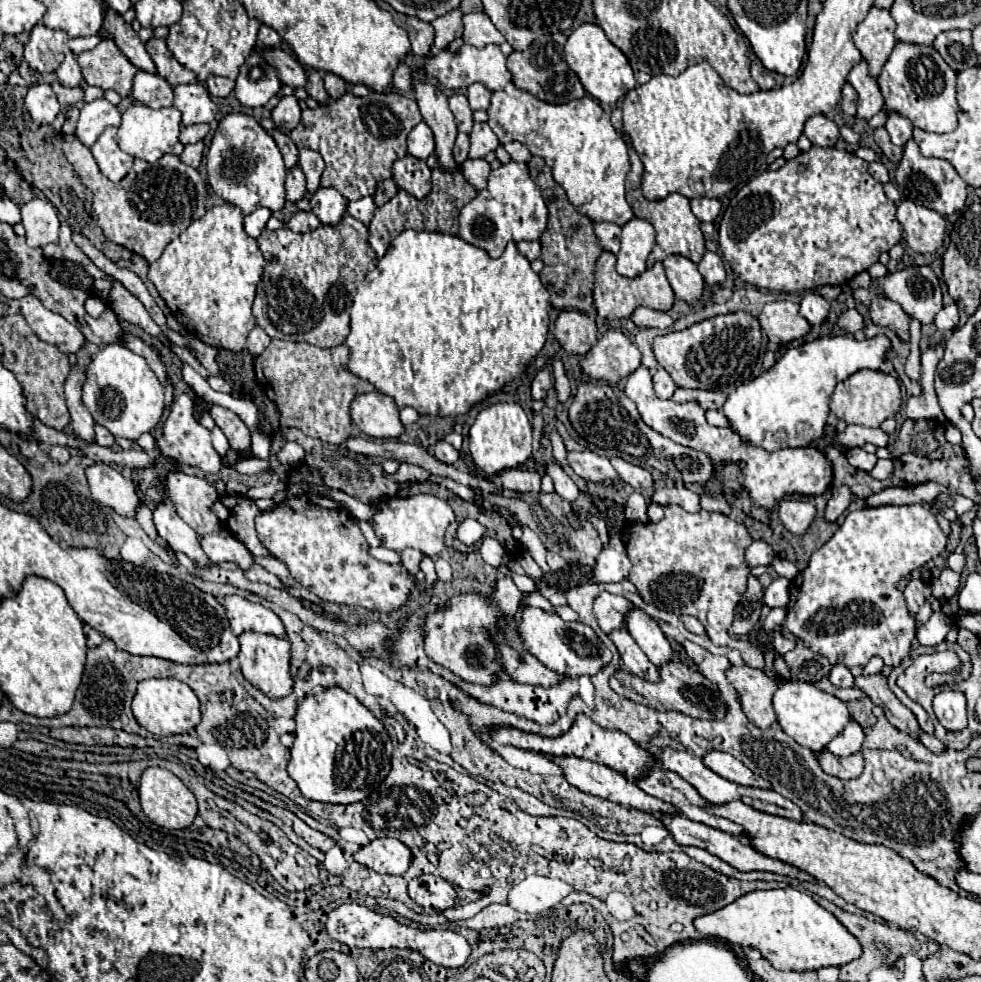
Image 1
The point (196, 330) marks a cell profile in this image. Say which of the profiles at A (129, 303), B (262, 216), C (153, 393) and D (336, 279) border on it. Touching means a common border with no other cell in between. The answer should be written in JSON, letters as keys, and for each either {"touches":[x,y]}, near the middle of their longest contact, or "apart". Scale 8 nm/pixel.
{"A":"apart","B":{"touches":[245,230]},"C":"apart","D":{"touches":[260,280]}}

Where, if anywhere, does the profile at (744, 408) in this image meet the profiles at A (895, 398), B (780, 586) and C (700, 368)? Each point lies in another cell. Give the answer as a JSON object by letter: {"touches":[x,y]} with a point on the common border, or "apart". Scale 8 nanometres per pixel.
{"A":{"touches":[845,379]},"B":"apart","C":{"touches":[737,387]}}

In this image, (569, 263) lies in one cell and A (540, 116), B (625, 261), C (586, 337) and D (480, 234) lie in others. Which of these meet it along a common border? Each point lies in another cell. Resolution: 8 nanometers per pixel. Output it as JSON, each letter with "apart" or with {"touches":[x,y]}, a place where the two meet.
{"A":{"touches":[563,189]},"B":"apart","C":{"touches":[576,309]},"D":{"touches":[542,196]}}

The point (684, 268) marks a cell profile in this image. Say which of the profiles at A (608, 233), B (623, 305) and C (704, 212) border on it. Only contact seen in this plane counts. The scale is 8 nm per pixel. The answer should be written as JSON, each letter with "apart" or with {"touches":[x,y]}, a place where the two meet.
{"A":"apart","B":{"touches":[667,280]},"C":"apart"}

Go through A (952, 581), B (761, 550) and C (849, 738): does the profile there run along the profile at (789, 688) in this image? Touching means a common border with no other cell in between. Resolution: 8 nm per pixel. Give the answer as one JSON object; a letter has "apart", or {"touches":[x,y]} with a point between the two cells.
{"A":"apart","B":"apart","C":{"touches":[838,733]}}

